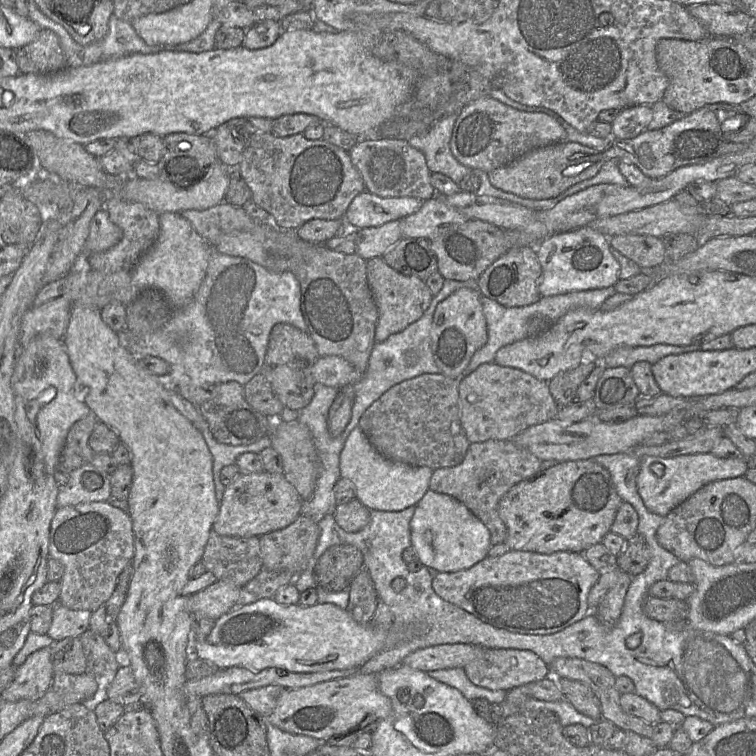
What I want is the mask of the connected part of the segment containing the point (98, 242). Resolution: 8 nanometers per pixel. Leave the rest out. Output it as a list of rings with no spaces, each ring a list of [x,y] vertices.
[[[102,207],[91,221],[84,252],[90,255],[106,251],[118,244],[122,235],[122,230],[110,220],[106,208]]]

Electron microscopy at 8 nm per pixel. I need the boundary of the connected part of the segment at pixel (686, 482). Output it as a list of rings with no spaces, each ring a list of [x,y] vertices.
[[[711,452],[680,455],[671,458],[646,456],[641,460],[636,483],[645,507],[652,513],[665,517],[706,484],[736,477],[744,477],[748,464],[744,457],[718,458]]]

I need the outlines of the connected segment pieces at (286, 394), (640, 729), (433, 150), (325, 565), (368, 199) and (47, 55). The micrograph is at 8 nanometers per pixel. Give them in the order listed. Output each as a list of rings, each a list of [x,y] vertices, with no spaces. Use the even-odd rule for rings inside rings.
[[[278,323],[273,327],[265,362],[260,373],[264,375],[284,407],[300,411],[311,402],[316,392],[312,367],[318,357],[315,342],[308,332],[287,323]]]
[[[559,657],[553,660],[553,662],[550,664],[550,675],[556,679],[566,678],[587,684],[600,701],[602,719],[609,720],[625,731],[632,731],[643,737],[651,737],[653,733],[653,725],[645,722],[639,717],[627,714],[621,708],[619,703],[621,694],[615,686],[616,677],[606,667],[579,658]]]
[[[451,114],[436,122],[427,132],[410,138],[408,143],[421,151],[431,173],[441,173],[459,184],[472,169],[462,165],[452,154],[450,140],[459,116]]]
[[[350,544],[332,545],[320,556],[314,568],[317,585],[337,592],[350,587],[353,577],[364,568],[362,552]]]
[[[365,190],[354,197],[344,217],[351,229],[378,227],[417,212],[422,204],[415,197],[383,198]]]
[[[42,29],[38,37],[16,50],[20,73],[52,74],[67,67],[67,61],[58,36]]]

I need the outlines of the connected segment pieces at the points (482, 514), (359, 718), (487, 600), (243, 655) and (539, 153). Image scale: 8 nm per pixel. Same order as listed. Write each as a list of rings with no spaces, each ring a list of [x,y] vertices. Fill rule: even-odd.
[[[511,439],[470,443],[460,464],[433,470],[429,488],[463,503],[488,528],[491,545],[498,545],[504,543],[507,537],[506,525],[498,513],[500,499],[514,485],[539,473],[542,462]]]
[[[357,672],[346,678],[285,689],[269,719],[285,732],[311,736],[320,741],[349,734],[373,722],[380,723],[391,715],[392,702],[380,691],[378,674]]]
[[[509,550],[505,554],[497,557],[488,556],[476,563],[471,568],[460,570],[457,572],[440,572],[432,581],[432,586],[435,593],[442,599],[455,604],[463,610],[474,615],[482,622],[489,624],[498,629],[504,629],[512,633],[526,634],[526,635],[549,635],[559,632],[575,622],[586,617],[591,608],[588,605],[588,594],[590,589],[599,578],[600,572],[598,572],[583,556],[582,553],[573,553],[566,551],[559,551],[552,554],[540,554],[528,551]]]
[[[263,598],[251,604],[234,607],[216,619],[209,635],[204,640],[195,640],[194,655],[220,669],[242,667],[261,671],[278,668],[308,673],[359,668],[386,646],[387,633],[388,631],[371,625],[359,624],[346,609],[332,603],[317,603],[313,606],[284,605],[273,598]]]
[[[564,140],[531,150],[513,162],[492,170],[490,183],[500,190],[526,199],[548,199],[564,192],[570,186],[593,177],[605,160],[611,159],[610,145],[600,152],[585,145]]]

